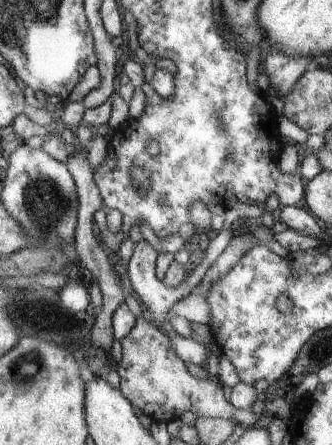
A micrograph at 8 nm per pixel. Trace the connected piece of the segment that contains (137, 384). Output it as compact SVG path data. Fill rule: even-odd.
M143 315L136 317L133 329L120 342L123 353L121 361L114 367L120 375L119 389L143 413L144 418L168 423L180 418L185 411L191 411L199 417L228 419L250 426L260 419L261 415L253 413L250 408L235 409L225 398L222 384L215 378L193 376L173 349L173 341L165 330L157 329Z

